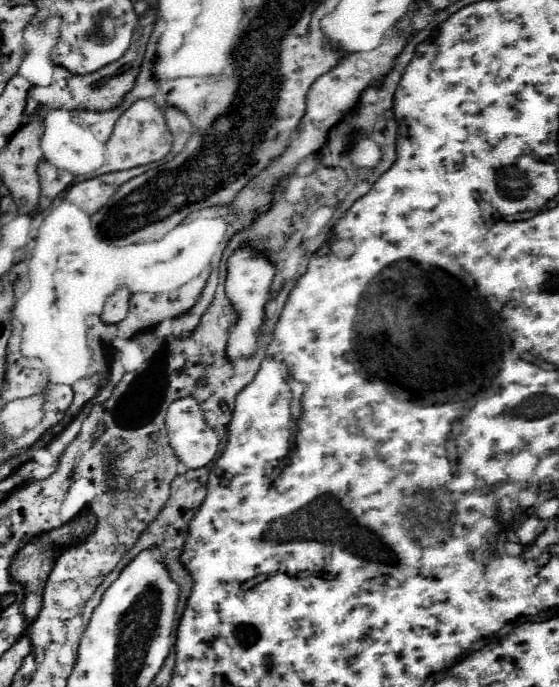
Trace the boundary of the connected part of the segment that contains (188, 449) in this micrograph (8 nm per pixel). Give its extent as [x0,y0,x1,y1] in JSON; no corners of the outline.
[166,397,218,469]

